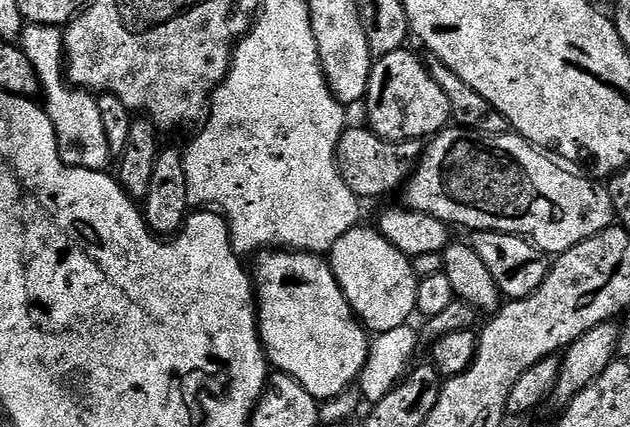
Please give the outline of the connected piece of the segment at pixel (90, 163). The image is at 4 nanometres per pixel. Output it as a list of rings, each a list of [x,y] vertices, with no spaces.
[[[33,23],[24,26],[21,46],[25,57],[29,57],[29,61],[33,61],[37,69],[41,99],[49,121],[53,121],[61,161],[77,169],[107,171],[110,163],[111,166],[113,163],[113,152],[105,133],[105,121],[101,117],[99,101],[92,92],[84,91],[69,82],[65,74],[63,37],[64,32],[58,27]]]

